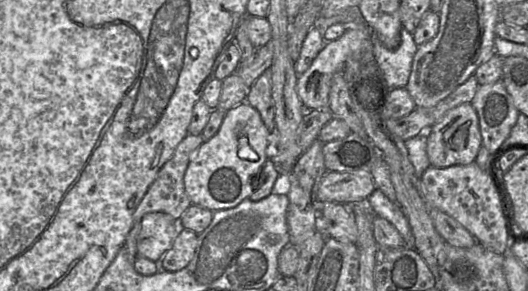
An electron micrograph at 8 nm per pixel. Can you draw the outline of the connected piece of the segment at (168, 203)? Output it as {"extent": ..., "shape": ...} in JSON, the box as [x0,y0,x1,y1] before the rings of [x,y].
{"extent":[124,134,203,261],"shape":[[[188,134],[179,143],[172,157],[160,169],[156,179],[151,184],[140,204],[136,208],[135,212],[133,213],[133,224],[124,244],[131,261],[134,261],[135,258],[138,257],[137,238],[141,228],[141,221],[144,215],[151,212],[163,212],[170,215],[175,220],[180,220],[184,212],[192,205],[191,200],[185,190],[184,175],[192,156],[195,154],[203,142],[203,138],[200,134]]]}

